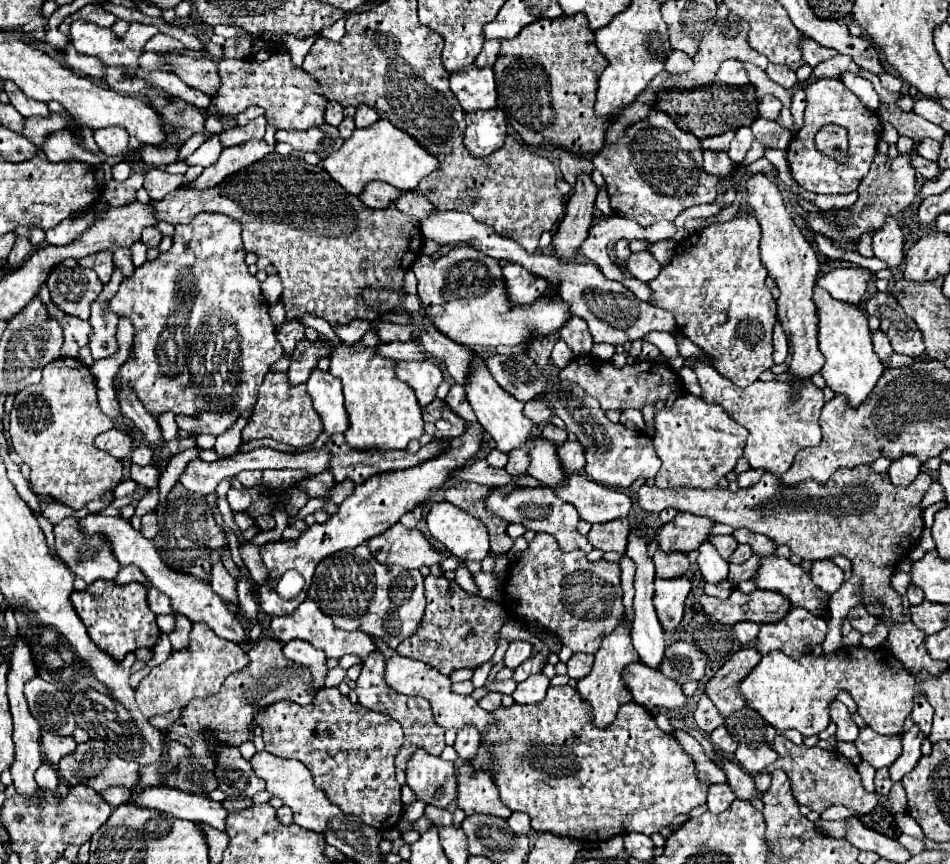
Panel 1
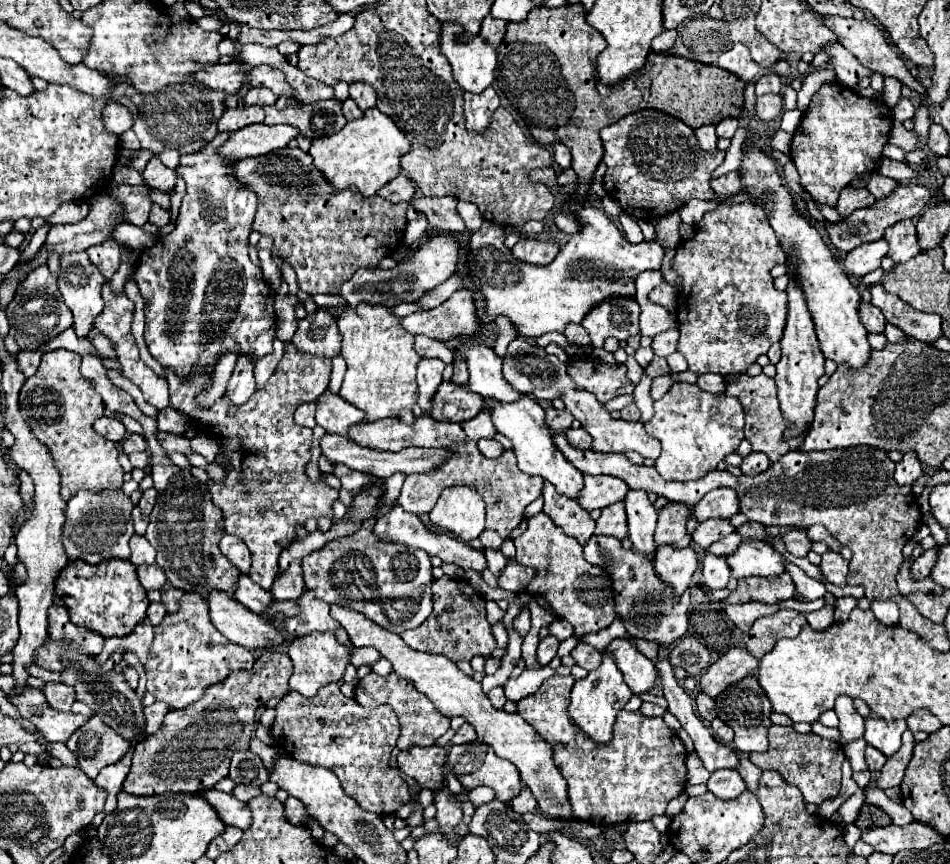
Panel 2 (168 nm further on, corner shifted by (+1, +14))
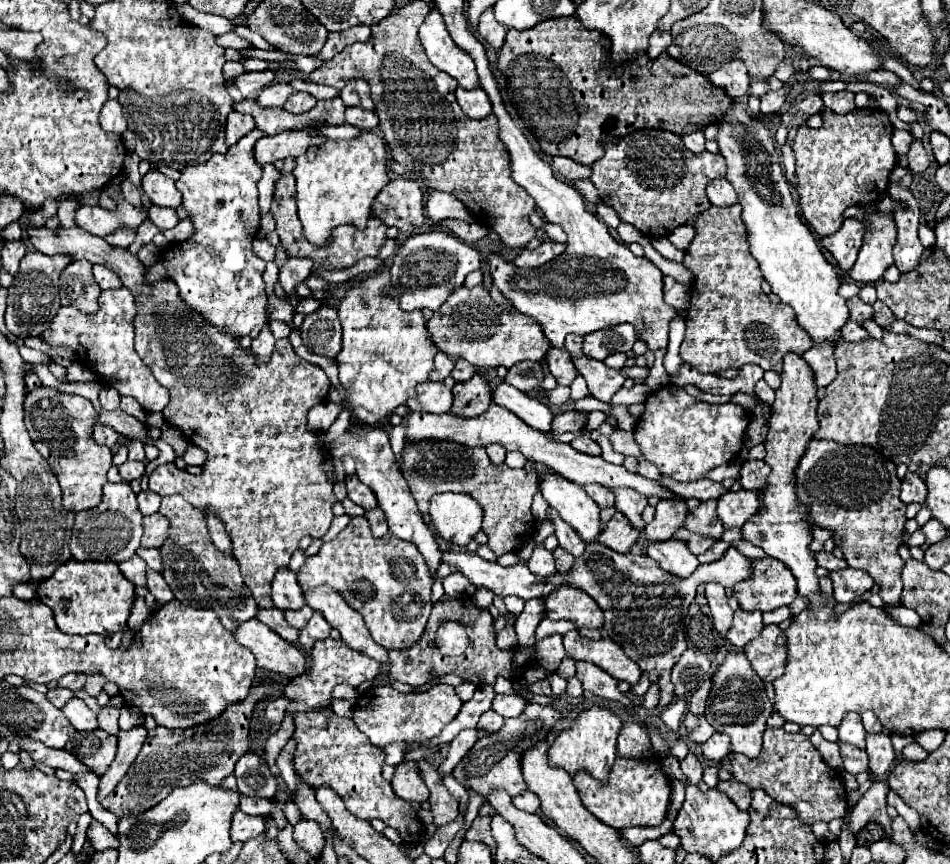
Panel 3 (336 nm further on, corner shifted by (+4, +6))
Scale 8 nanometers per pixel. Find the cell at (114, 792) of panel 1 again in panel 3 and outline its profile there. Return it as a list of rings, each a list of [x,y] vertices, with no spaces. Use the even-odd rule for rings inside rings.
[[[136,726],[132,730],[118,732],[118,754],[116,754],[114,762],[110,764],[110,768],[106,770],[106,774],[100,778],[100,792],[98,792],[100,802],[110,794],[110,790],[118,784],[118,780],[122,780],[122,776],[126,774],[130,764],[136,760],[144,740],[146,740],[144,726]]]

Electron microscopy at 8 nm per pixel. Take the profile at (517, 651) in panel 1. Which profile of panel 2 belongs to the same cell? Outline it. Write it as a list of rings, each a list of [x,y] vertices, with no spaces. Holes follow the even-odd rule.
[[[521,610],[519,616],[513,620],[513,628],[521,634],[521,636],[527,636],[529,628],[531,628],[531,618],[529,618],[529,610]]]

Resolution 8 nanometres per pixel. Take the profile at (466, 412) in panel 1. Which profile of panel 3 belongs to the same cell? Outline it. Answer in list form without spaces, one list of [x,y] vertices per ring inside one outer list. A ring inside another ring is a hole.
[[[458,358],[458,360],[456,360],[456,366],[454,366],[454,370],[452,370],[452,378],[454,378],[456,382],[466,382],[466,380],[470,380],[470,378],[474,376],[474,372],[476,372],[476,368],[474,368],[470,362]]]

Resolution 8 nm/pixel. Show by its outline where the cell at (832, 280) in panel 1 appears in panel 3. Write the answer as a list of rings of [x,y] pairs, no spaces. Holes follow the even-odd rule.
[[[854,206],[844,211],[844,218],[856,218],[866,222],[864,226],[864,242],[858,254],[856,264],[848,272],[854,282],[874,284],[882,278],[888,266],[894,264],[892,248],[896,244],[896,222],[888,214],[874,208],[872,212],[862,212],[862,208]]]

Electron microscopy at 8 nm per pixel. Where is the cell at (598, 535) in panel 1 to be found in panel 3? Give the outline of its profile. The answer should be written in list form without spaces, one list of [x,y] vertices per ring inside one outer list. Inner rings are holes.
[[[616,512],[614,518],[606,524],[606,532],[598,538],[598,542],[612,548],[614,552],[626,554],[632,550],[638,538],[640,538],[640,532],[630,524],[630,520],[622,512]]]

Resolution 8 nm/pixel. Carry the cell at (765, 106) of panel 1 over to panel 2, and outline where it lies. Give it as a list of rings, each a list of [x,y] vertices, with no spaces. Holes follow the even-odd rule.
[[[765,74],[757,80],[755,84],[755,94],[757,96],[763,96],[763,94],[779,94],[783,88],[783,82],[781,82],[781,76],[777,74]]]

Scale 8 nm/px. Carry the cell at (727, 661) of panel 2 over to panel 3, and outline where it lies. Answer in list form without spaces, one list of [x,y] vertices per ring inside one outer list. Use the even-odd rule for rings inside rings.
[[[710,678],[704,682],[704,686],[700,686],[688,700],[688,712],[694,716],[704,716],[704,706],[706,706],[706,698],[710,692]]]

